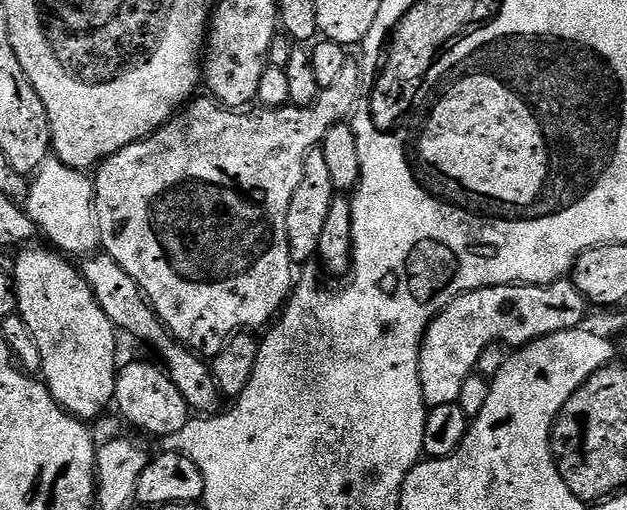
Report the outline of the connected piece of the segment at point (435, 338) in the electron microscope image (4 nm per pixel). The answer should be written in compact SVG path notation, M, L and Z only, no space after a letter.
M560 279L549 285L494 285L461 294L456 301L447 304L447 308L432 321L427 334L423 336L419 370L425 403L431 409L456 404L461 395L462 384L476 372L481 353L490 345L502 343L508 347L522 347L530 341L566 329L578 329L586 322L583 320L587 317L587 309L589 310L587 298L581 295L581 291L577 291L574 280L571 279Z

